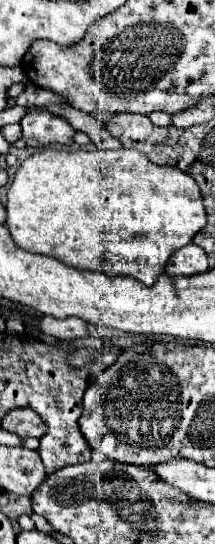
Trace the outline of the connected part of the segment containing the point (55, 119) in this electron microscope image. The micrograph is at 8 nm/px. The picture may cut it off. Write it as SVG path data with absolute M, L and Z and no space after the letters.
M30 107L20 125L26 147L36 149L36 147L46 147L50 143L60 143L60 145L74 143L76 131L72 129L72 125L58 115L50 115L46 109Z

